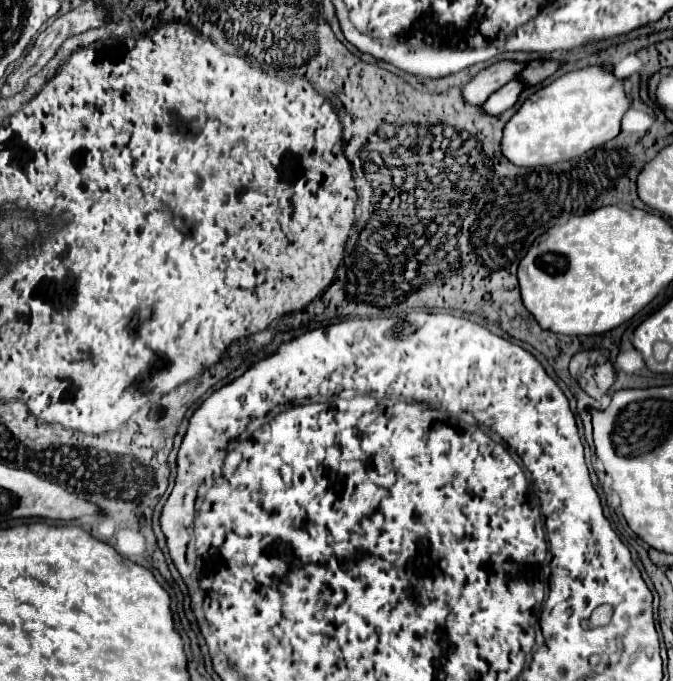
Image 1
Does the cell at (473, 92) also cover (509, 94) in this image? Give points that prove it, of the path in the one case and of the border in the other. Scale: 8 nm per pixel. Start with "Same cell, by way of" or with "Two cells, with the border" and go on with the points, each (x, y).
Two cells, with the border (482, 105), (489, 99), (489, 96), (493, 95), (493, 92), (497, 92), (497, 90), (500, 90), (503, 86), (505, 86), (507, 82), (518, 79)

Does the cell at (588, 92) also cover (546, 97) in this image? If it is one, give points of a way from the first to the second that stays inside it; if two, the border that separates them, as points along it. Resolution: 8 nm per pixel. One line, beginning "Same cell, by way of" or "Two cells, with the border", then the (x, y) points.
Same cell, by way of (570, 102)

